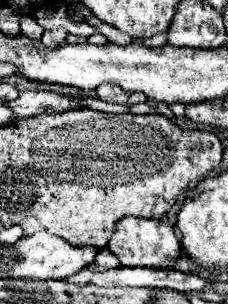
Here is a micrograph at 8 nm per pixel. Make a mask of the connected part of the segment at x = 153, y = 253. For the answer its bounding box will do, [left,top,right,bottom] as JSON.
[108,217,182,267]

